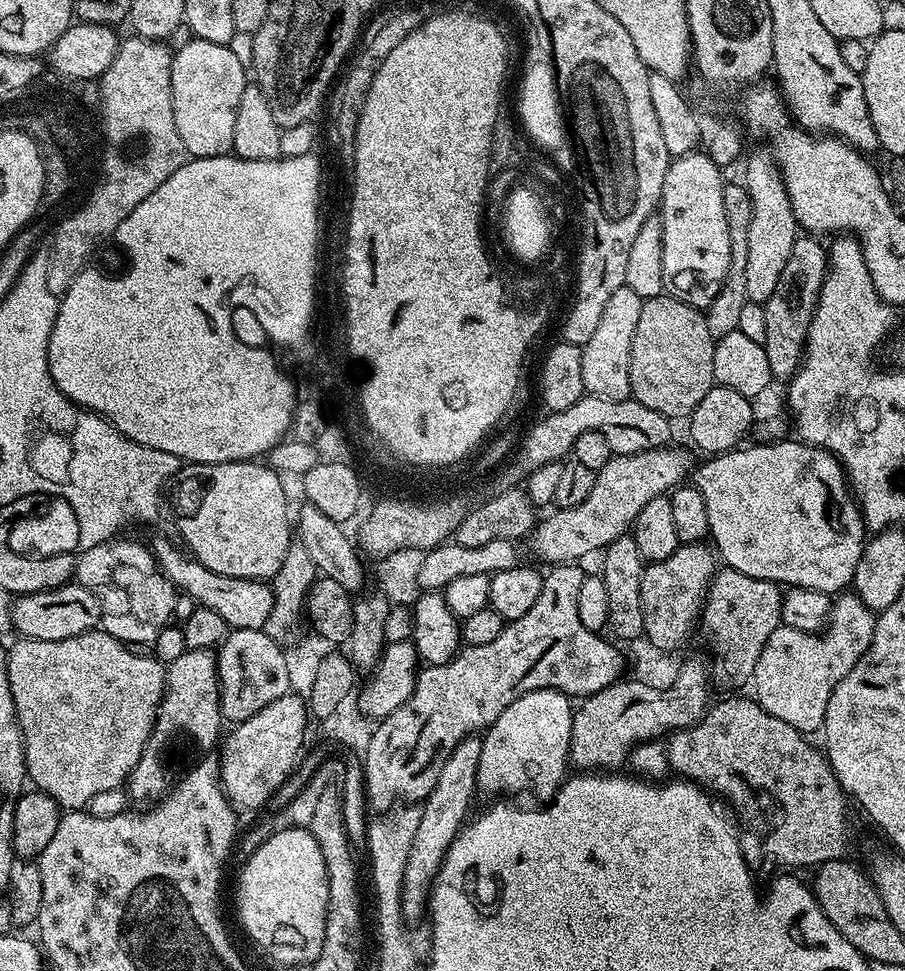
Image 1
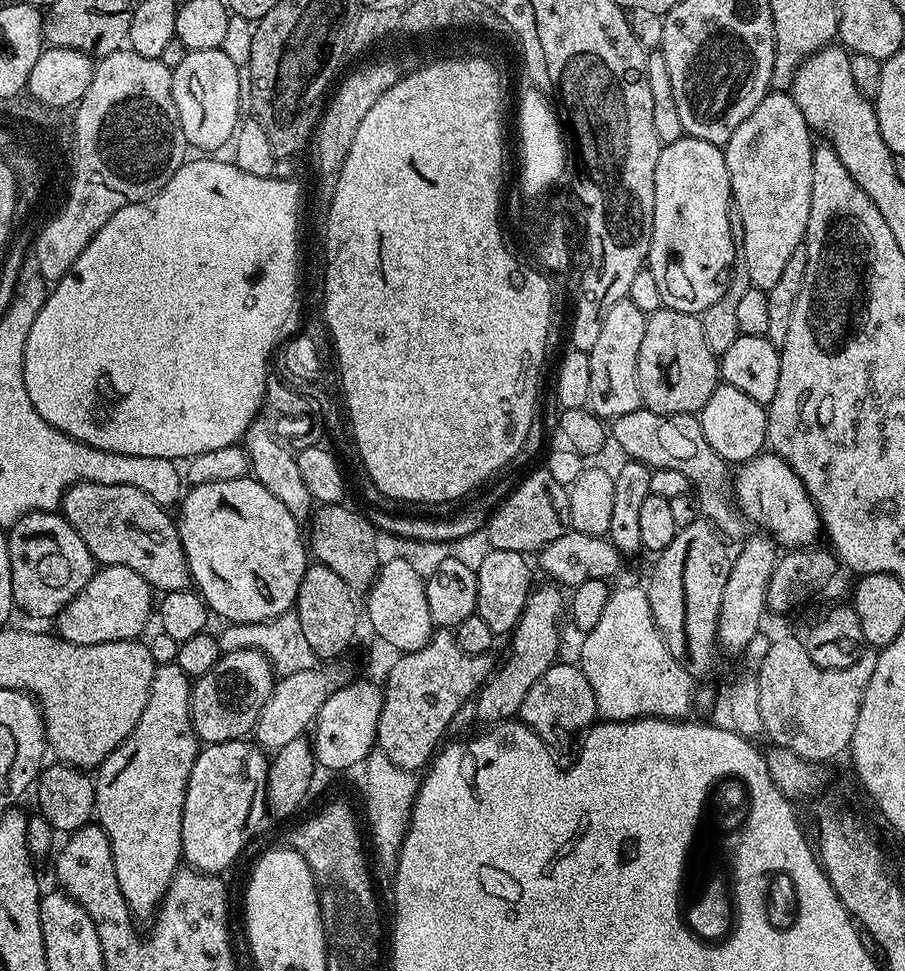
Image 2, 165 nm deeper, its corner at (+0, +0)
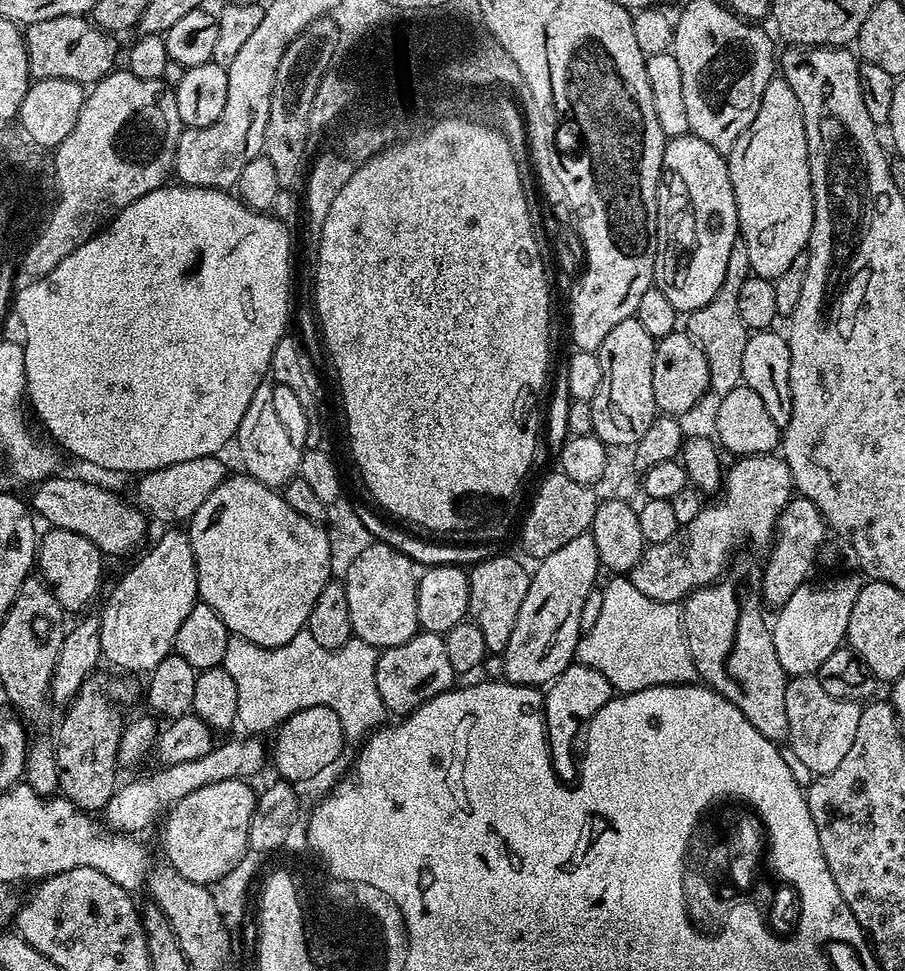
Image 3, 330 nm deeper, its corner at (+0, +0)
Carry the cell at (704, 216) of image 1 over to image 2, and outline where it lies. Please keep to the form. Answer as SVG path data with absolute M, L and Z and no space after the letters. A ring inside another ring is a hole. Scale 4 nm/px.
M685 134L661 147L658 166L654 166L654 222L646 267L658 281L663 307L703 314L718 302L718 298L722 298L732 277L734 262L734 242L730 242L730 210L733 206L730 174L726 170L721 145Z

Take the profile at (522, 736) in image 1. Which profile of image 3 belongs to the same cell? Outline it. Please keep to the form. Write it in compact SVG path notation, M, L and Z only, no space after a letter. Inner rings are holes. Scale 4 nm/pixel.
M579 662L569 664L561 676L557 676L547 685L542 696L542 715L544 730L548 737L548 750L557 765L568 764L572 760L572 747L576 744L576 735L580 727L592 715L603 713L606 702L614 695L612 684L598 670Z

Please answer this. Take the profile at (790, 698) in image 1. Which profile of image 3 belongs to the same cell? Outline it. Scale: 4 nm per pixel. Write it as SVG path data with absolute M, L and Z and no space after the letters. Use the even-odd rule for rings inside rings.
M793 675L786 686L786 722L788 723L786 744L787 747L792 747L792 752L796 755L795 763L797 765L800 763L806 771L816 776L824 776L830 770L834 770L834 766L838 766L838 762L846 758L846 753L854 742L860 709L861 705L855 700L843 700L826 694L815 675Z

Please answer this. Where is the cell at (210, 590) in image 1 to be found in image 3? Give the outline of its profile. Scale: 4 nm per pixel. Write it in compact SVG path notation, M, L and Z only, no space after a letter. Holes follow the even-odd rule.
M54 474L40 481L33 489L31 509L47 521L49 527L82 534L94 542L103 555L124 554L136 547L146 532L145 513L131 501L126 502L116 493L80 478Z

